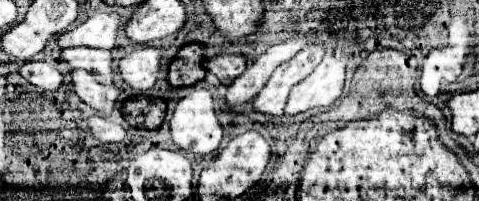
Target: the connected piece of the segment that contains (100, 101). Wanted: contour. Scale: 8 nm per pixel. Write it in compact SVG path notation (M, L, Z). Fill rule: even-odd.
M75 69L71 73L75 93L93 109L97 109L101 115L111 115L117 99L119 99L119 87L117 85L103 85L95 81L95 75L89 71Z

